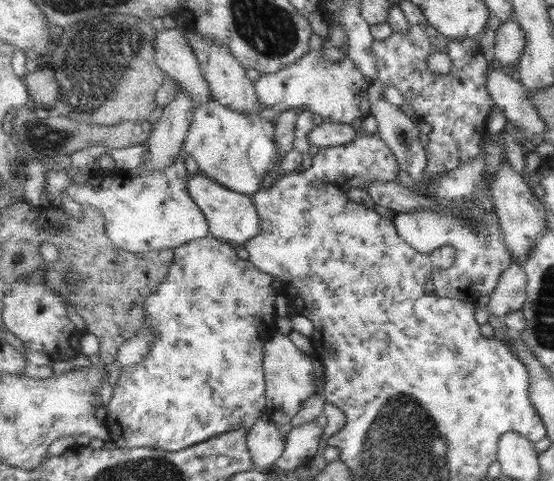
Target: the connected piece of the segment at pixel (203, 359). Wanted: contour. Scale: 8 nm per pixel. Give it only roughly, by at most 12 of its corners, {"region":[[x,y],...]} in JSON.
{"region":[[212,235],[147,301],[118,448],[182,451],[267,413],[279,279]]}

